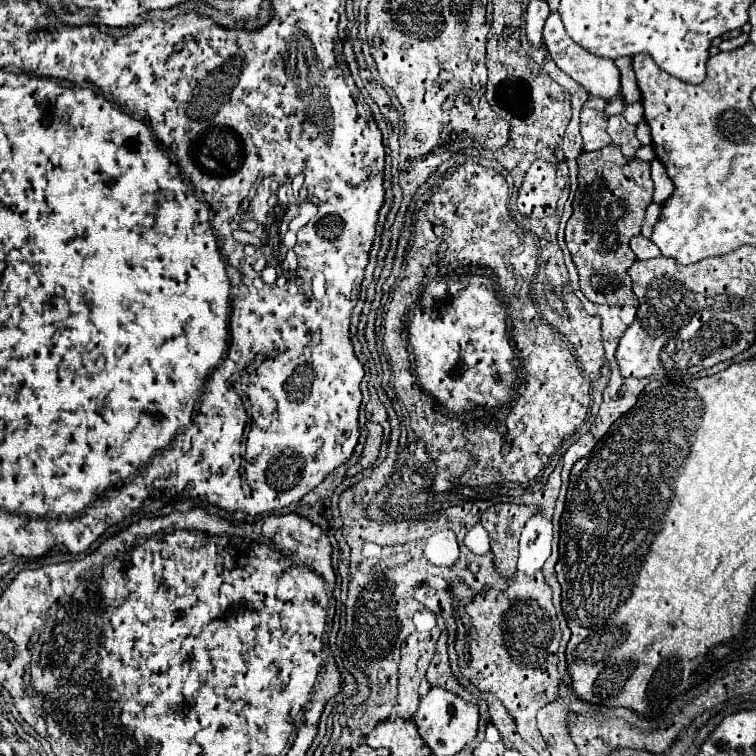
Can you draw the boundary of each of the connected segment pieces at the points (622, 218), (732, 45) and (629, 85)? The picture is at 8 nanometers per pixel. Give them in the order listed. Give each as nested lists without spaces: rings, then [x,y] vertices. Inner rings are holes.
[[[609,144],[595,152],[583,152],[577,164],[579,164],[579,190],[573,198],[573,216],[569,218],[565,228],[565,242],[579,272],[579,288],[587,296],[587,300],[595,304],[637,308],[639,302],[631,290],[631,280],[627,274],[627,268],[633,264],[633,260],[637,260],[629,248],[629,240],[641,232],[645,208],[651,204],[653,180],[649,176],[649,162],[641,162],[637,158],[625,160],[621,150]]]
[[[741,33],[738,37],[733,39],[722,40],[718,48],[722,52],[729,52],[738,47],[743,46],[749,41],[749,35],[747,33]]]
[[[631,58],[615,60],[615,66],[621,72],[621,96],[623,96],[623,102],[625,104],[635,104],[637,98],[639,98],[639,92],[637,92],[637,80],[633,80],[633,70],[629,68],[629,60]]]

